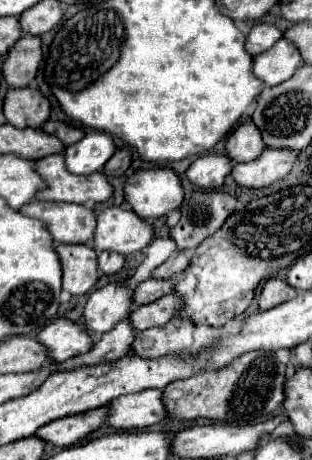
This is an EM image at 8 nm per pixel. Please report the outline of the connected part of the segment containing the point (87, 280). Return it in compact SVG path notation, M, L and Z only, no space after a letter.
M60 244L56 254L62 264L62 288L70 294L86 294L100 278L96 252L86 244Z

